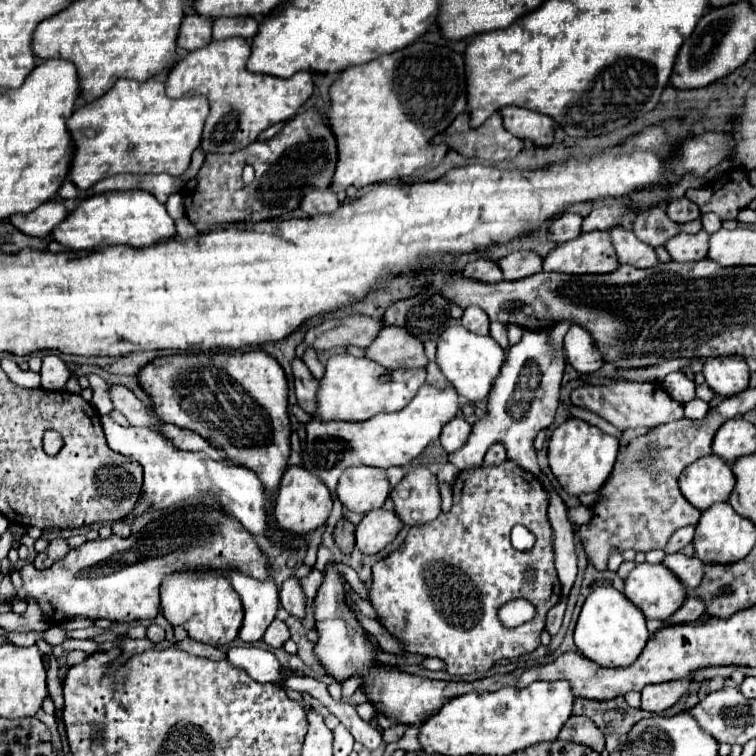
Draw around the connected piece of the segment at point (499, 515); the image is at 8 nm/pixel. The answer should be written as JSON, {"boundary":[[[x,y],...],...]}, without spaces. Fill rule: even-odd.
{"boundary":[[[508,460],[498,468],[482,466],[462,472],[452,488],[452,500],[454,502],[448,512],[442,512],[434,522],[424,526],[412,526],[404,544],[372,566],[374,580],[370,588],[370,602],[376,608],[382,626],[394,638],[404,642],[406,652],[442,658],[446,662],[446,672],[450,674],[486,672],[500,658],[516,658],[536,650],[540,646],[546,612],[560,600],[562,586],[554,566],[554,534],[548,520],[550,496],[536,476]],[[516,524],[526,526],[536,536],[534,548],[520,552],[510,544],[510,530]],[[528,566],[534,566],[536,570],[532,582],[524,580],[524,570]],[[514,598],[530,600],[536,606],[536,618],[522,626],[506,628],[498,620],[496,610]]]}

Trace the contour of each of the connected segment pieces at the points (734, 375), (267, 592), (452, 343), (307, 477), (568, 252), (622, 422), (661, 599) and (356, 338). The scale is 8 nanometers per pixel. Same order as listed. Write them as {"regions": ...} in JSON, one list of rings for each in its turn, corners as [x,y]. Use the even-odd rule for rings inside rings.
{"regions":[[[[708,358],[702,374],[714,394],[722,398],[744,392],[750,378],[750,370],[744,358]]],[[[228,570],[228,578],[234,590],[240,594],[244,604],[244,624],[240,628],[240,638],[244,642],[256,642],[266,632],[268,624],[276,616],[278,608],[278,588],[272,578],[254,580],[242,570]]],[[[460,324],[446,328],[446,332],[442,332],[442,336],[438,338],[436,364],[440,366],[448,382],[456,388],[456,392],[470,402],[480,402],[488,398],[494,386],[494,380],[498,378],[504,358],[506,358],[506,352],[490,336],[472,334]]],[[[290,466],[284,472],[284,476],[280,480],[280,488],[278,488],[276,506],[274,506],[274,518],[276,518],[278,526],[282,526],[284,530],[294,532],[294,534],[298,534],[298,532],[310,534],[326,524],[330,510],[332,510],[330,490],[326,488],[326,484],[322,484],[322,480],[318,476],[314,476],[310,470],[306,470],[302,466]]],[[[588,232],[556,246],[544,258],[544,272],[566,274],[604,274],[614,272],[618,260],[608,232]]],[[[618,382],[610,386],[582,386],[576,388],[570,396],[572,404],[578,408],[586,408],[600,418],[614,424],[618,430],[638,428],[638,426],[656,426],[680,420],[684,416],[684,406],[680,402],[674,402],[660,384],[652,382]]],[[[636,564],[624,580],[624,596],[642,610],[646,618],[666,620],[686,598],[684,584],[662,564]]],[[[346,316],[346,318],[330,318],[322,324],[310,328],[304,336],[304,340],[296,346],[296,356],[302,358],[302,354],[308,348],[314,350],[330,350],[330,348],[344,348],[344,346],[358,346],[366,348],[378,328],[382,328],[382,322],[370,316]]]]}

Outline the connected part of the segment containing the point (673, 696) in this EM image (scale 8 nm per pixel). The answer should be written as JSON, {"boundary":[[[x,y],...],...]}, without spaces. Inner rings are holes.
{"boundary":[[[670,680],[662,684],[650,684],[642,690],[642,710],[650,712],[662,712],[670,706],[674,706],[686,692],[688,692],[690,680]]]}

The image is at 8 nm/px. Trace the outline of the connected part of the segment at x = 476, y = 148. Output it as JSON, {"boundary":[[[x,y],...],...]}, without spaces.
{"boundary":[[[496,112],[480,128],[470,126],[470,114],[462,114],[444,132],[446,144],[464,156],[478,156],[488,162],[514,158],[522,150],[522,140],[512,136],[504,124],[502,114]]]}

